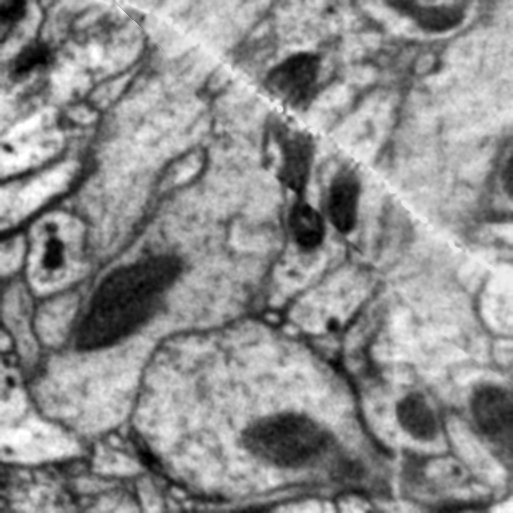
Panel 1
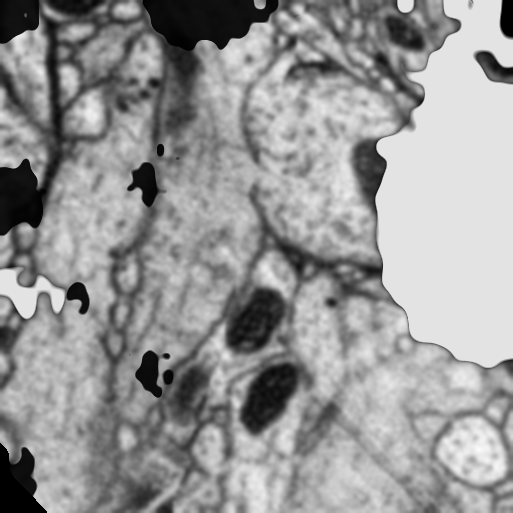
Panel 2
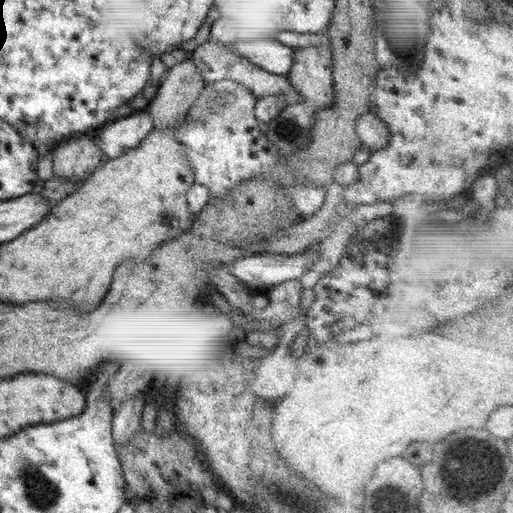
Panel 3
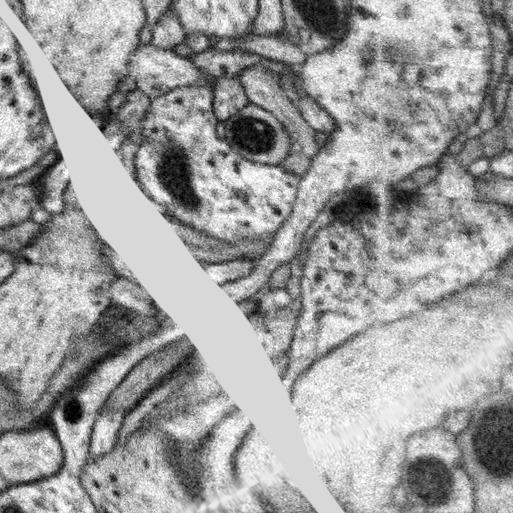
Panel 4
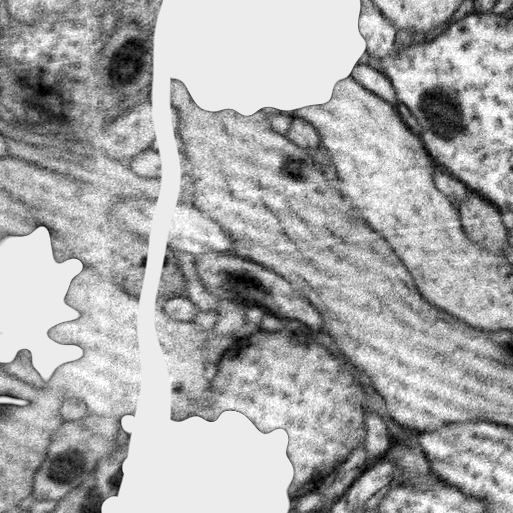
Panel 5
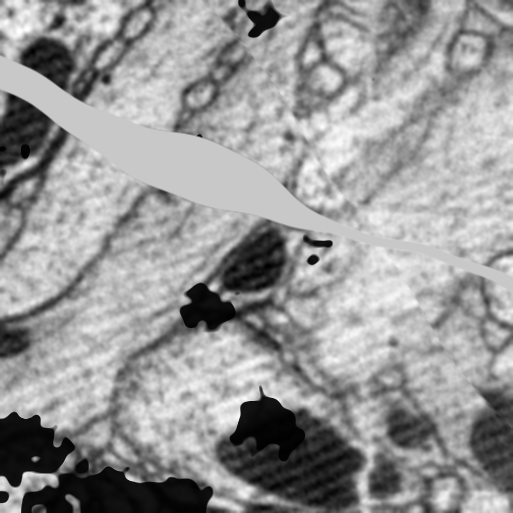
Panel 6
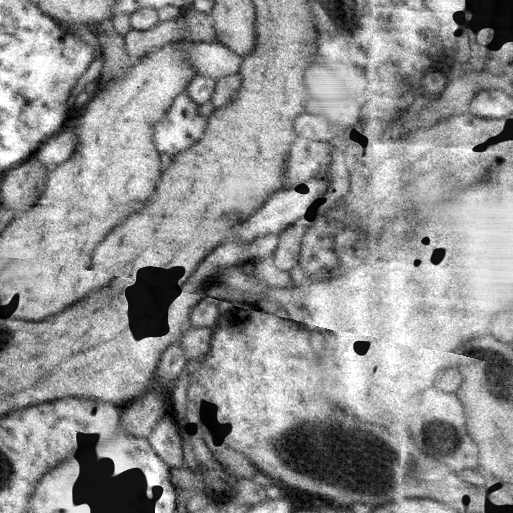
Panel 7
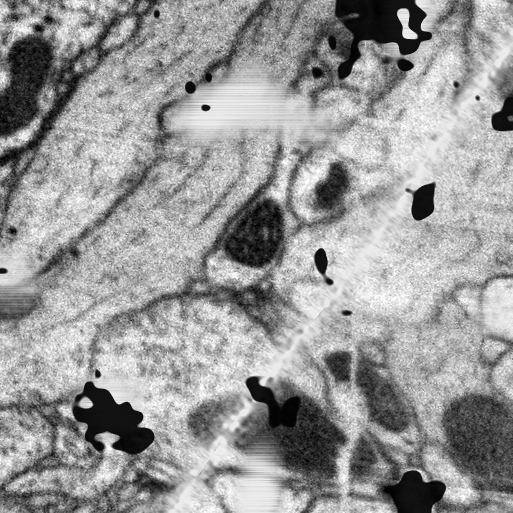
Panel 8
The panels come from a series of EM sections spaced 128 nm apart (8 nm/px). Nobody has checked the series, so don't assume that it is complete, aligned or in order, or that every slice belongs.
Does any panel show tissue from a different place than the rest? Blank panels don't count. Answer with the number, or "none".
none

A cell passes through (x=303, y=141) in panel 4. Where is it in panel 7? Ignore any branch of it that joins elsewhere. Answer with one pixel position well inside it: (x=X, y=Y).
(x=234, y=16)

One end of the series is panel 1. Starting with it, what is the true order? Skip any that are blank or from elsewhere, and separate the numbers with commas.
1, 2, 8, 6, 5, 7, 3, 4

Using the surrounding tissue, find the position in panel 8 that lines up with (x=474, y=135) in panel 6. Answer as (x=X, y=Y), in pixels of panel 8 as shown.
(x=480, y=164)

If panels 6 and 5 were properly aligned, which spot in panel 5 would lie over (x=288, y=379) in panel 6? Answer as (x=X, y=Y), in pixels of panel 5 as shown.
(x=212, y=393)

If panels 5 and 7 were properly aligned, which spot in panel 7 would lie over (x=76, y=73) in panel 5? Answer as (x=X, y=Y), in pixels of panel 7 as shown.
(x=385, y=34)

